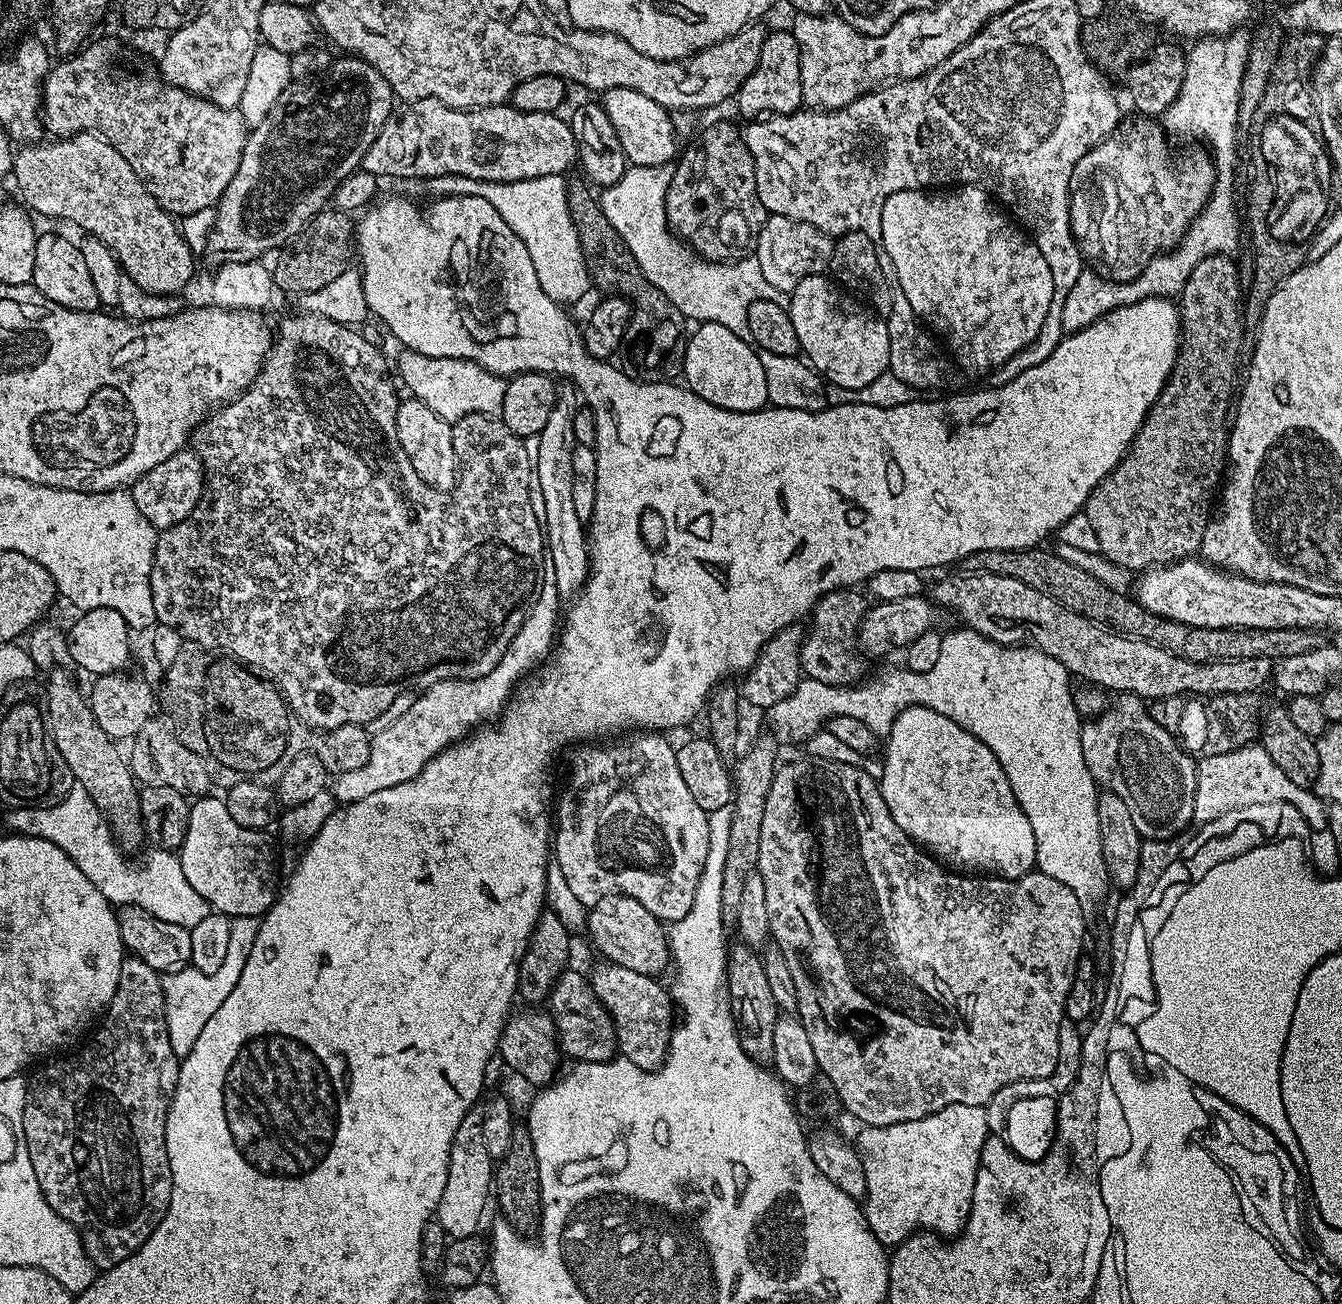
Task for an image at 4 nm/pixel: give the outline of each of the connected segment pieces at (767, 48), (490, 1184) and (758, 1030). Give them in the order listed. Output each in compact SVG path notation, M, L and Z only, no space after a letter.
M790 30L784 32L769 31L762 42L762 54L758 54L758 66L754 74L742 82L736 91L734 105L749 121L773 116L789 116L791 112L801 111L804 104L802 94L802 66L798 42Z
M473 1110L462 1118L454 1142L450 1144L450 1166L446 1174L446 1190L438 1202L435 1215L444 1216L480 1216L490 1202L490 1193L494 1188L494 1159L487 1153L486 1138L482 1138L482 1116Z
M741 942L732 944L728 949L728 971L726 987L728 999L732 1005L732 1014L736 1018L736 1027L740 1044L754 1060L771 1061L774 1039L774 1026L778 1019L778 1009L774 994L770 994L770 985L766 979L766 970L761 953L757 949Z

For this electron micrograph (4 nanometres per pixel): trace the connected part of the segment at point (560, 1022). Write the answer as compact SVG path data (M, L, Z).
M574 968L565 969L551 990L548 1013L555 1023L557 1045L565 1057L577 1063L602 1062L615 1057L616 1030L612 1017L592 990L591 983Z

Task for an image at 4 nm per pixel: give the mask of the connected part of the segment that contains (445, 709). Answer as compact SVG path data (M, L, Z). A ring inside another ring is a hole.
M550 578L545 579L540 587L544 590L544 596L536 593L540 604L534 600L532 602L536 612L528 612L518 634L510 638L506 654L498 658L498 666L494 666L490 674L482 674L482 678L473 680L443 680L423 689L402 718L395 719L386 730L372 737L366 766L358 766L358 770L350 770L331 781L330 791L341 805L353 804L378 790L390 790L394 786L402 786L402 782L410 782L410 778L417 776L430 758L463 740L469 732L499 717L521 681L537 667L538 661L549 653L554 644L560 612L558 606L562 603L562 597L556 583Z

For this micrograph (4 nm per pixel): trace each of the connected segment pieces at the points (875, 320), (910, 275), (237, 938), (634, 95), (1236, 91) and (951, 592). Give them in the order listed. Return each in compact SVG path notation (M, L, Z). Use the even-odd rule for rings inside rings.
M824 274L802 278L802 282L798 282L798 286L794 286L790 295L791 300L787 311L798 336L800 351L806 357L807 363L829 385L837 388L870 386L870 382L874 382L874 378L878 378L883 372L888 371L890 339L885 321L877 316L875 311L869 310L863 303L853 299L851 295L845 294Z
M966 184L955 190L907 188L890 194L890 198L886 198L882 206L882 238L878 243L890 265L890 272L897 289L906 296L916 317L919 317L941 341L944 339L948 343L953 356L951 359L953 361L956 359L966 371L984 374L997 368L1002 362L1006 362L1016 353L1021 352L1027 344L1034 342L1038 330L1042 330L1042 322L1046 322L1046 314L1054 298L1054 282L1050 275L1050 265L1046 263L1046 258L1042 258L1042 250L1038 250L1038 246L1030 239L1028 233L1007 211L998 207L997 201L985 188L977 188L975 184Z
M261 917L230 918L230 939L226 959L214 974L206 974L191 966L180 968L176 972L168 972L163 977L164 985L164 1017L170 1034L170 1046L174 1046L174 1054L181 1058L194 1050L194 1042L198 1042L198 1034L210 1022L210 1017L217 1012L218 1006L230 998L230 990L238 986L238 978L242 978L242 969L246 967L246 958L250 958L250 950L254 947L254 938L258 938Z
M615 88L603 93L602 103L610 117L610 123L614 125L614 131L618 134L618 142L622 142L622 150L629 165L638 168L662 168L677 159L676 128L672 125L673 113L669 109L658 106L658 102L646 98L646 94L638 94L638 90L625 88Z
M1237 30L1226 36L1201 38L1189 47L1192 49L1187 49L1182 90L1164 112L1162 124L1168 130L1181 128L1192 136L1201 136L1209 144L1207 147L1216 165L1216 185L1212 196L1180 243L1155 256L1134 279L1108 280L1091 268L1085 268L1082 274L1078 274L1078 282L1074 282L1070 294L1066 294L1066 302L1062 302L1062 330L1066 334L1080 332L1110 310L1142 301L1146 297L1179 297L1198 262L1211 256L1235 253L1240 236L1234 225L1224 224L1224 200L1231 198L1232 187L1236 184L1236 128L1241 127L1238 118L1240 91L1251 45L1252 36L1244 33L1244 30Z
M974 572L948 576L940 580L932 588L931 599L941 609L949 608L960 619L959 623L966 628L973 628L987 640L1005 646L1027 646L1045 652L1050 658L1062 662L1073 677L1081 676L1081 681L1095 684L1114 694L1131 694L1145 701L1163 701L1169 696L1243 696L1248 692L1256 692L1264 683L1274 676L1273 661L1266 658L1242 658L1241 660L1215 660L1212 664L1190 662L1186 658L1178 658L1166 650L1141 640L1131 640L1113 632L1107 632L1094 622L1090 622L1082 614L1054 602L1054 598L1046 598L1046 594L1038 594L1026 586L1026 582L1018 582L1018 578L1002 578L989 572Z

